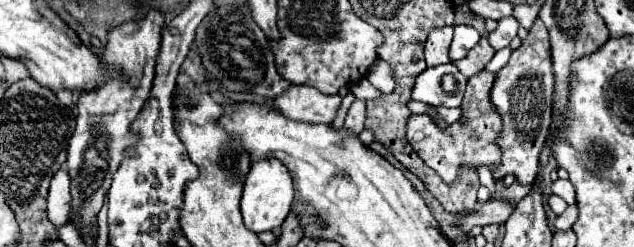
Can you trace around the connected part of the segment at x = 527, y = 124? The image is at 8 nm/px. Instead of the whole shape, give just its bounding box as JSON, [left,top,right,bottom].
[492,18,554,184]

